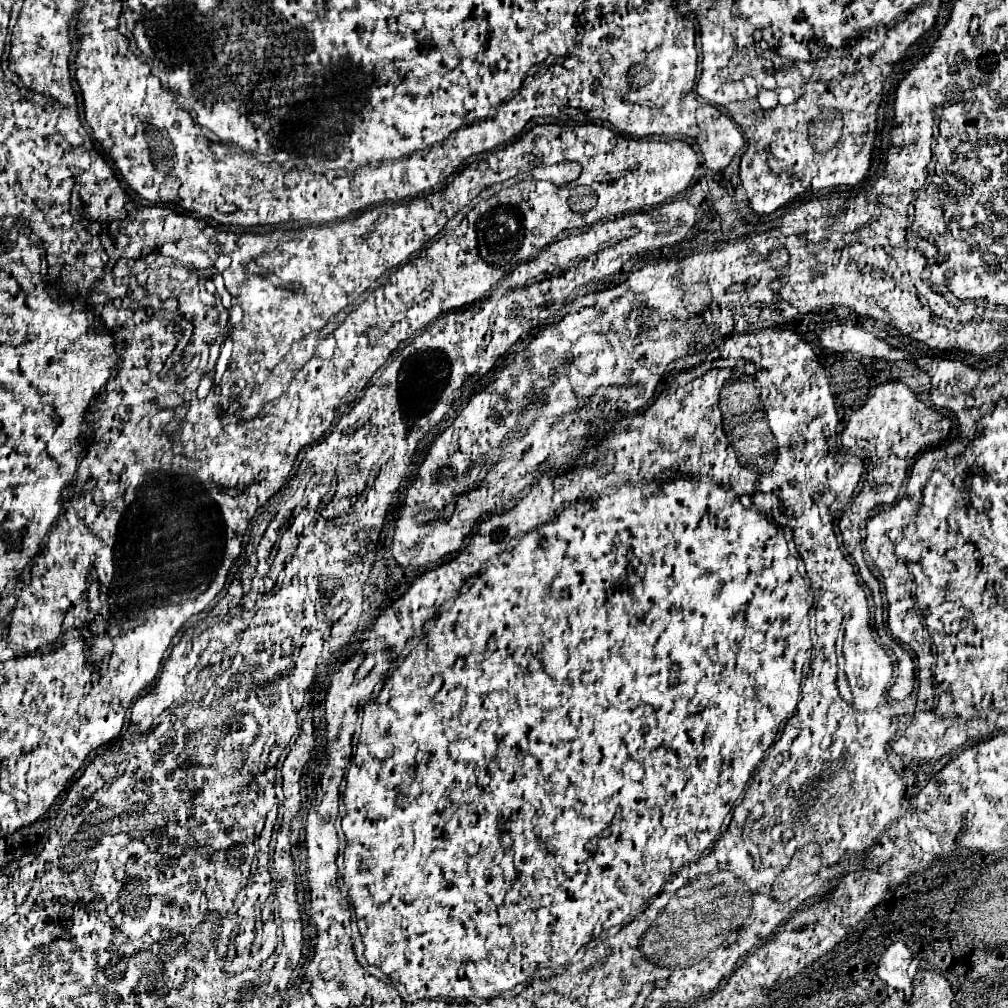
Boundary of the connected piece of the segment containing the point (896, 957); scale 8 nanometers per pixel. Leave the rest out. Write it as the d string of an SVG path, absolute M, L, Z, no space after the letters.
M894 943L884 951L880 965L878 965L878 977L886 985L903 991L907 1001L913 995L912 979L906 973L910 963L912 963L912 951L904 943Z

